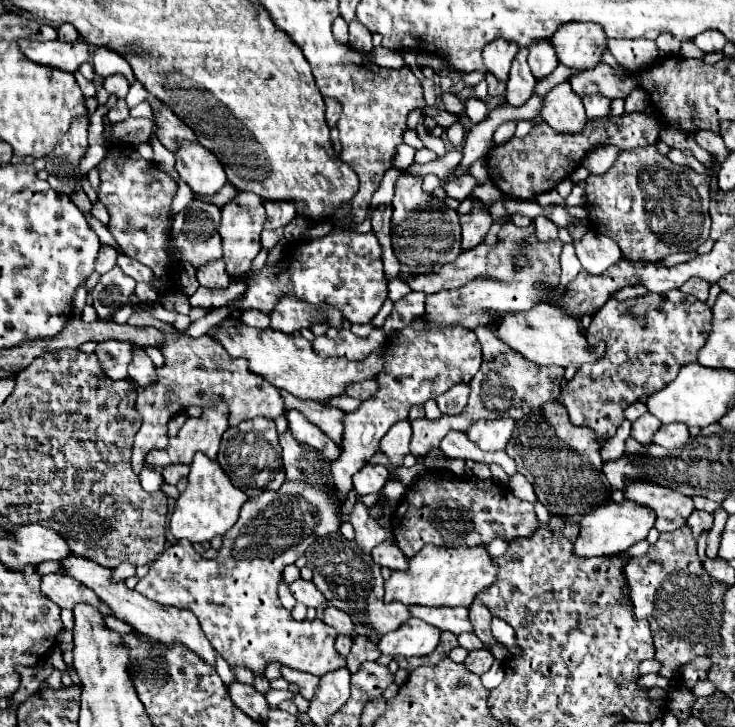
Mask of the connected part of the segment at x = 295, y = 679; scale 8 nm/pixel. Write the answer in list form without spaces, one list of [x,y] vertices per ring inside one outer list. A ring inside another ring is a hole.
[[[282,667],[280,669],[280,675],[288,681],[288,683],[296,683],[300,687],[300,693],[310,701],[314,697],[314,691],[318,687],[318,681],[316,675],[308,675],[308,673],[302,673],[302,671],[296,671],[296,669],[290,669],[290,667]]]

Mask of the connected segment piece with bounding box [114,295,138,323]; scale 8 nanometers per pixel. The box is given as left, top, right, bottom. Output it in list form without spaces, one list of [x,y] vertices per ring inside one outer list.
[[[132,295],[132,297],[128,299],[128,303],[116,311],[116,317],[114,317],[114,321],[116,321],[116,323],[126,323],[126,321],[130,319],[130,315],[134,313],[134,307],[136,307],[136,303],[138,303],[138,297],[136,297],[136,295]]]

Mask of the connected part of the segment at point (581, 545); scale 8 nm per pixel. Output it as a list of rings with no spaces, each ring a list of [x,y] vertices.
[[[624,499],[622,503],[606,503],[596,507],[580,521],[580,535],[574,543],[574,555],[578,557],[600,557],[630,549],[634,543],[646,539],[648,531],[656,523],[656,513],[640,503]]]

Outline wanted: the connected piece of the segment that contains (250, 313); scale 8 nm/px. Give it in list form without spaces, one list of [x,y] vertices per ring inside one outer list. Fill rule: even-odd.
[[[246,309],[240,319],[246,323],[246,325],[252,325],[252,327],[258,327],[258,329],[266,329],[268,327],[268,315],[256,311],[256,309]]]

